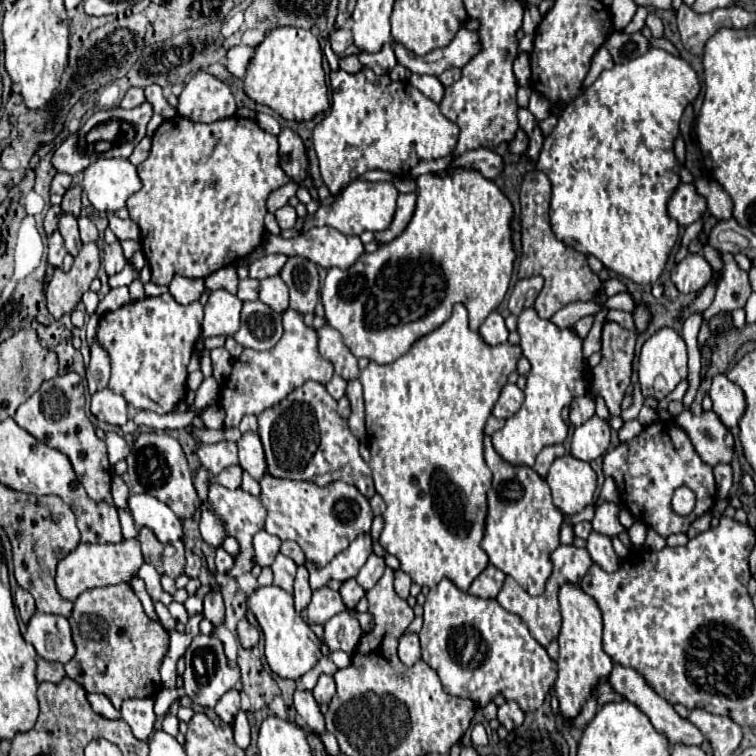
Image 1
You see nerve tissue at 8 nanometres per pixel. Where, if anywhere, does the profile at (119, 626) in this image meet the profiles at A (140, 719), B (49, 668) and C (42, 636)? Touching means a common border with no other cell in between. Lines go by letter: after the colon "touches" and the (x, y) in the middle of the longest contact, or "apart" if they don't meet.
A: touches (135, 697)
B: touches (65, 671)
C: touches (72, 641)

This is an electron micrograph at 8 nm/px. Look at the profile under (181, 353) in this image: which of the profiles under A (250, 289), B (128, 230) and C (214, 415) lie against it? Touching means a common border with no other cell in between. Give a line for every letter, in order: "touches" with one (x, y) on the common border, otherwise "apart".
A: apart
B: apart
C: apart

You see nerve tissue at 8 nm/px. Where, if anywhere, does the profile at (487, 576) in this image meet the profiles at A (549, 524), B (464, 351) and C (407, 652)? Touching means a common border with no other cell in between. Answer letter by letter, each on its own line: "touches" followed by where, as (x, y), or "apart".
A: touches (498, 568)
B: touches (476, 576)
C: apart

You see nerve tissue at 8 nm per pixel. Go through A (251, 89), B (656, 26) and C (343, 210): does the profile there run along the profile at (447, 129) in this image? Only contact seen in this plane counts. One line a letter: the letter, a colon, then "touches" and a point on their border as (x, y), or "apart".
A: touches (329, 100)
B: apart
C: touches (347, 185)

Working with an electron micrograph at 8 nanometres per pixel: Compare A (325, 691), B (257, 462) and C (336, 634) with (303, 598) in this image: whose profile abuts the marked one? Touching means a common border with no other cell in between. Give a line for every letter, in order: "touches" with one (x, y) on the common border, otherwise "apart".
A: apart
B: apart
C: apart

